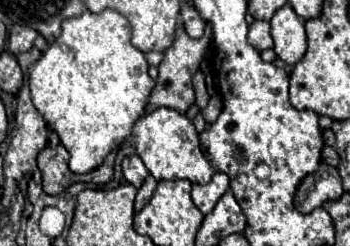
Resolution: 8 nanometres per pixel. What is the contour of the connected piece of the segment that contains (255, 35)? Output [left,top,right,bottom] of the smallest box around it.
[248,21,274,51]

